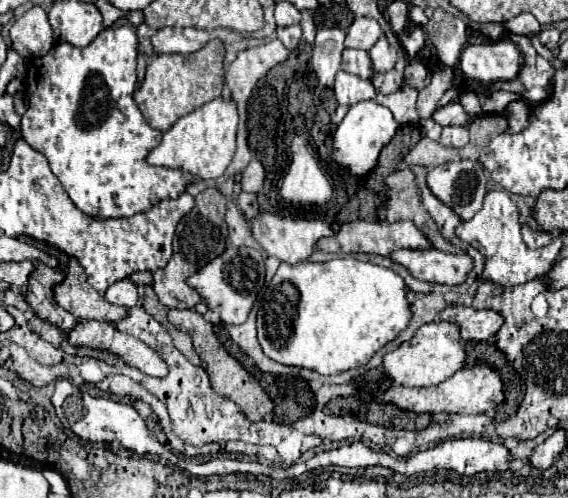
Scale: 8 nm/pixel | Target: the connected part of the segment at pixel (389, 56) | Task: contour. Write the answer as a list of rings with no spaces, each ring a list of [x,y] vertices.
[[[382,36],[374,48],[370,50],[370,58],[374,62],[374,70],[376,72],[388,72],[394,68],[396,64],[396,50],[388,44],[388,40]]]

